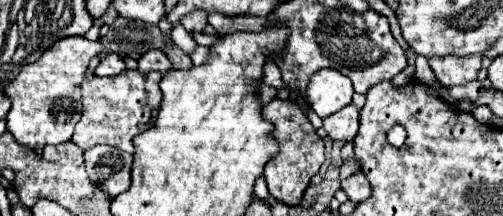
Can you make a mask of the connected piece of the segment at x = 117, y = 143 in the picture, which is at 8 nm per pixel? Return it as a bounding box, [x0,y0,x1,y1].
[72,70,163,154]

